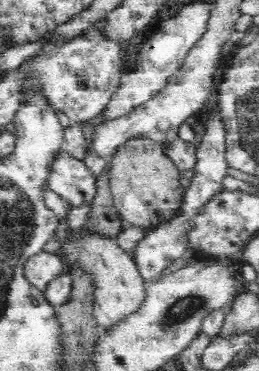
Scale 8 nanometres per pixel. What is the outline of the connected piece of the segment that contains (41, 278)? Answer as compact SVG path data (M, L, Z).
M40 252L28 260L24 268L24 275L32 285L44 292L48 284L64 274L67 268L68 265L59 254Z

